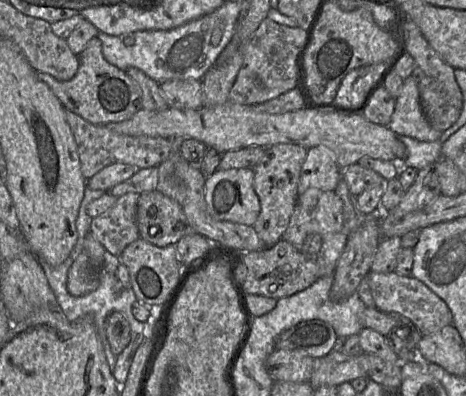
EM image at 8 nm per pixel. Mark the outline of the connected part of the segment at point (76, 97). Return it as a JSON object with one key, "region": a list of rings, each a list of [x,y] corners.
{"region":[[[97,36],[90,39],[78,55],[78,69],[70,80],[59,81],[41,72],[37,72],[37,77],[51,89],[64,108],[94,125],[127,120],[142,108],[141,92],[136,83],[125,71],[105,60]]]}

